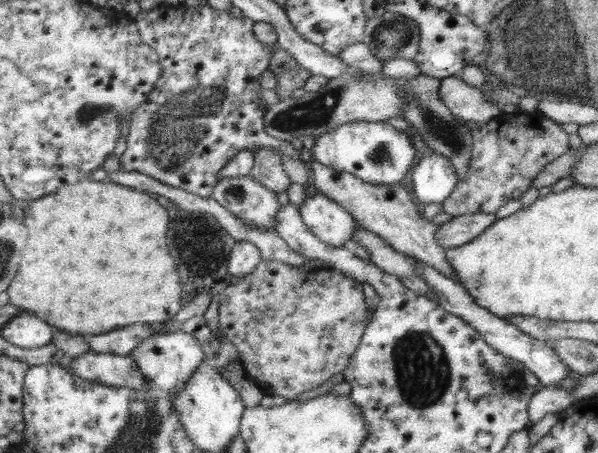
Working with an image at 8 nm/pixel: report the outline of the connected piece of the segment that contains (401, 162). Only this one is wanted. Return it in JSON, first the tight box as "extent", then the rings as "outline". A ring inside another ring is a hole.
{"extent":[311,120,415,185],"outline":[[[355,120],[344,123],[332,132],[317,136],[311,150],[326,166],[345,170],[367,180],[367,183],[381,185],[401,183],[415,155],[403,130],[395,129],[386,121]]]}

